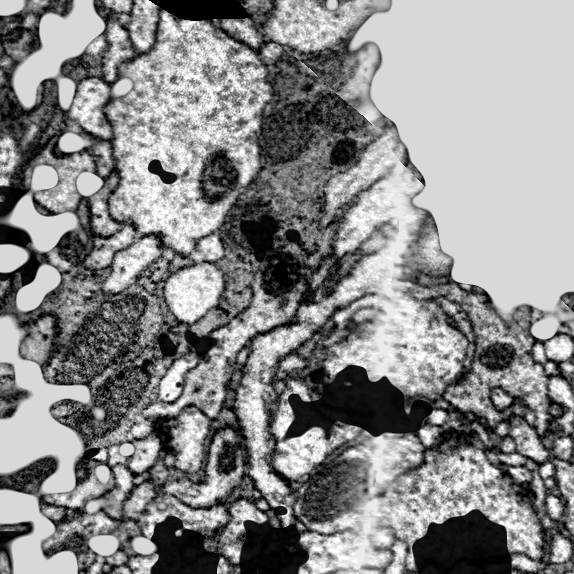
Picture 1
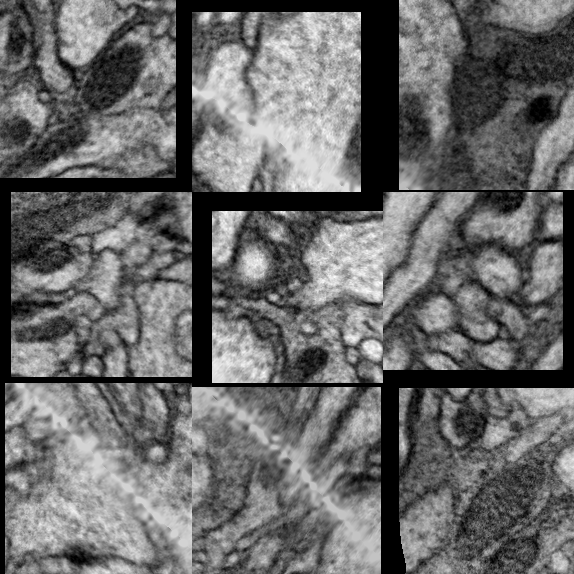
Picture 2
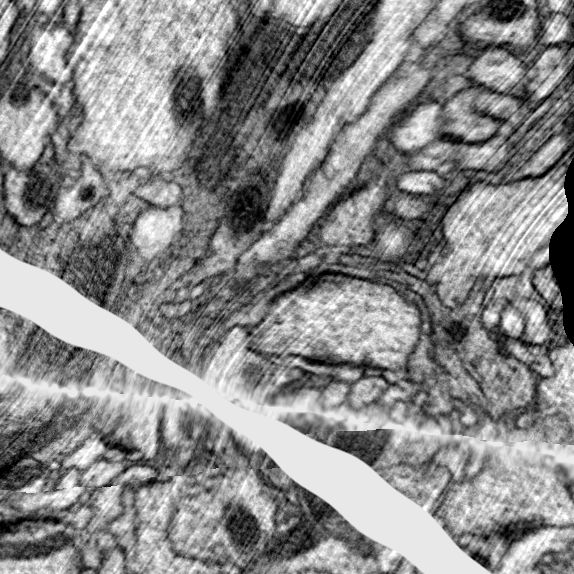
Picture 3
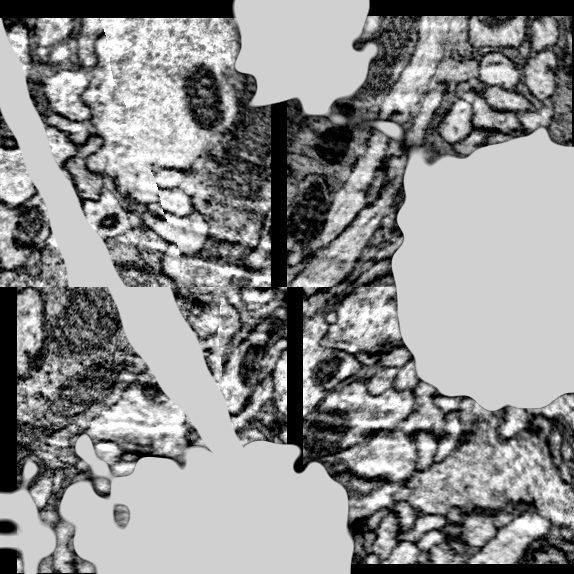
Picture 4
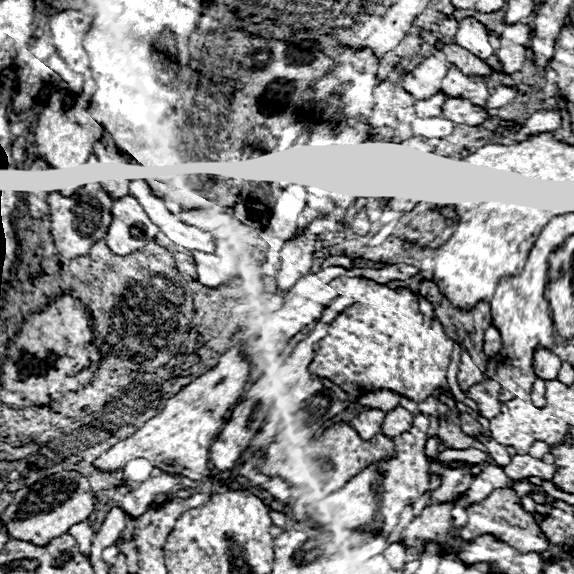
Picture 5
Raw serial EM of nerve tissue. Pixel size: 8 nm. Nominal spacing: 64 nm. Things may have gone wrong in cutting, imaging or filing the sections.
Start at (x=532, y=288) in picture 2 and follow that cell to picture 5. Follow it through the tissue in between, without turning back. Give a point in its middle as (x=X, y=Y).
(x=513, y=54)

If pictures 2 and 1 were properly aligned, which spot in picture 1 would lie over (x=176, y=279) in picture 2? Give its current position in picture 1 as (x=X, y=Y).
(x=171, y=493)

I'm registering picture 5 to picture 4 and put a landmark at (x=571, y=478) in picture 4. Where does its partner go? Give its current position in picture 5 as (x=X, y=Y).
(x=540, y=521)

